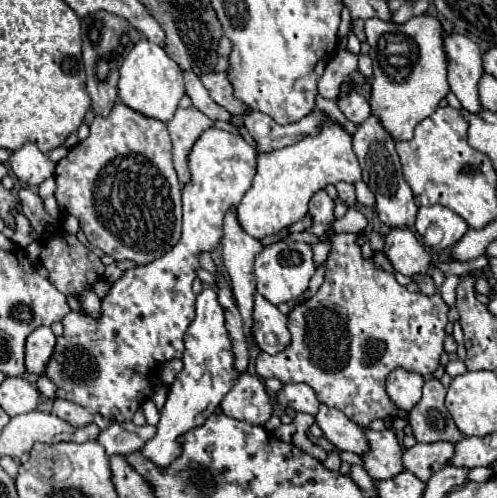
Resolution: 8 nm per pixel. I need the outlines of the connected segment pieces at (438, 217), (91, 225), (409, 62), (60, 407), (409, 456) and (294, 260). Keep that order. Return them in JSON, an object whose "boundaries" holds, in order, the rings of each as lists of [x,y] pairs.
{"boundaries":[[[[429,205],[429,207],[419,207],[415,229],[421,235],[421,239],[425,239],[429,229],[437,229],[441,233],[441,241],[435,243],[433,247],[441,251],[457,243],[467,233],[467,223],[457,213],[453,213],[443,205]]],[[[119,99],[107,117],[97,115],[91,135],[79,141],[55,167],[55,199],[67,215],[77,217],[81,231],[93,247],[111,255],[115,261],[131,259],[137,265],[151,263],[165,255],[181,237],[181,183],[171,163],[171,139],[167,125],[133,111]]],[[[413,17],[403,25],[395,23],[381,23],[381,19],[367,19],[365,21],[365,33],[367,43],[371,45],[369,57],[373,59],[373,83],[371,83],[371,115],[375,115],[385,131],[397,139],[397,141],[409,141],[413,137],[415,125],[425,119],[425,115],[431,115],[439,101],[449,93],[447,83],[447,59],[443,51],[443,29],[441,23],[435,17]]],[[[57,399],[53,403],[53,413],[57,417],[61,417],[63,421],[67,421],[69,425],[73,427],[85,427],[89,423],[93,423],[93,413],[89,413],[87,409],[79,407],[77,403],[73,401],[63,401],[63,399]]],[[[445,441],[415,443],[413,447],[405,449],[403,465],[421,481],[427,481],[429,475],[433,475],[435,471],[447,465],[447,461],[453,457],[453,451],[455,451],[455,445]]],[[[277,241],[265,249],[261,249],[255,257],[255,281],[257,291],[273,305],[289,303],[303,295],[309,287],[309,279],[315,273],[313,263],[313,247],[307,243],[289,243],[289,241]]]]}

